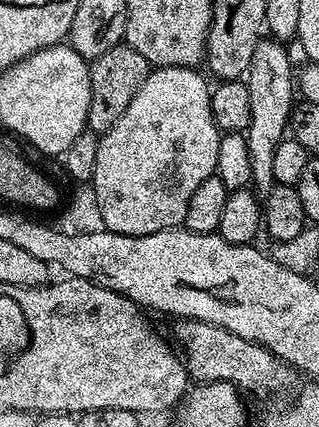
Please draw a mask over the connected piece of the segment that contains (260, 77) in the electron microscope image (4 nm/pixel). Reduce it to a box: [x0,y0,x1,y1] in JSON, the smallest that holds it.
[245,38,297,190]

